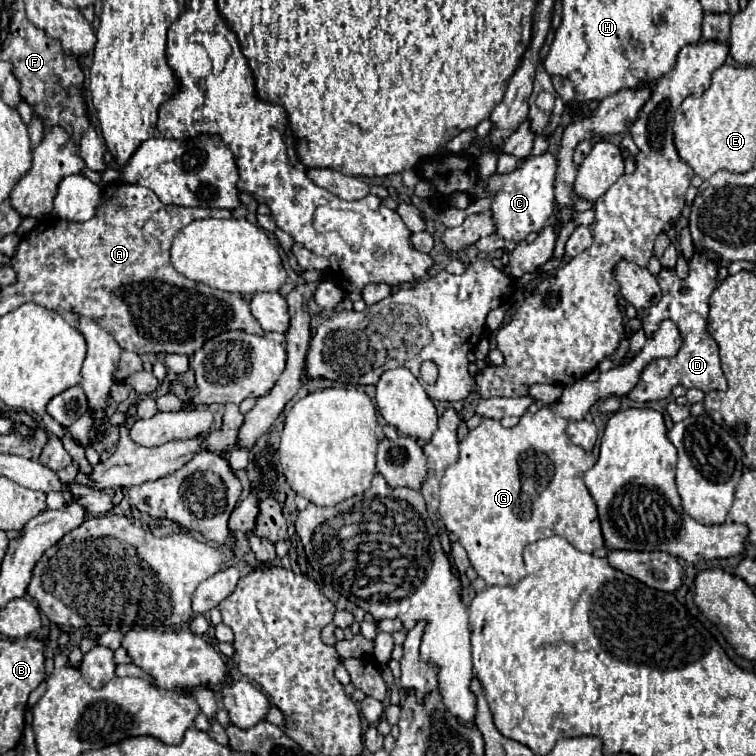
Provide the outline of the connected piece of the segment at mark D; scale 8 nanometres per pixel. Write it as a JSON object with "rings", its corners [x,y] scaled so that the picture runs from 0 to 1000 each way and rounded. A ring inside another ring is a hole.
{"rings":[[[918,336],[910,344],[910,368],[899,370],[892,360],[892,354],[878,354],[870,360],[870,373],[876,378],[876,397],[868,405],[849,407],[844,410],[844,421],[849,423],[849,437],[854,447],[860,447],[870,434],[876,423],[889,423],[902,444],[902,458],[894,471],[889,474],[870,474],[862,476],[847,495],[844,508],[828,521],[828,526],[839,532],[862,532],[862,529],[878,529],[886,524],[892,511],[905,511],[905,513],[926,513],[929,519],[939,516],[958,516],[960,513],[960,500],[952,487],[952,474],[950,474],[950,455],[934,437],[934,423],[938,414],[938,396],[942,384],[950,376],[950,352],[939,344],[934,344],[926,336]]]}

